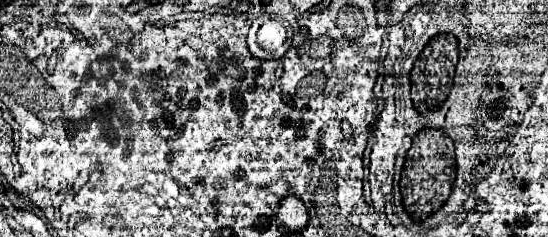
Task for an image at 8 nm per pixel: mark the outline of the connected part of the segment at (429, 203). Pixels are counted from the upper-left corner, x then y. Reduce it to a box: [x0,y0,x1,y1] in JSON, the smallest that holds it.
[400,129,456,219]

